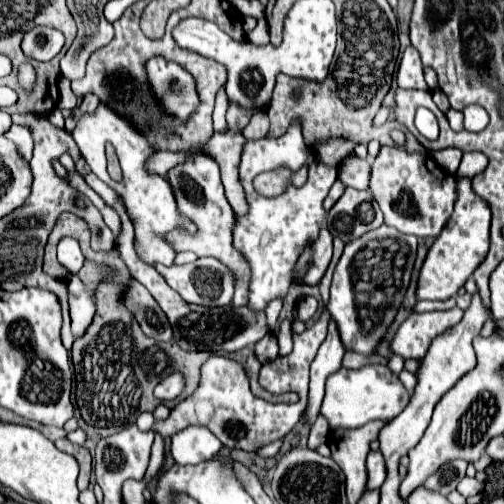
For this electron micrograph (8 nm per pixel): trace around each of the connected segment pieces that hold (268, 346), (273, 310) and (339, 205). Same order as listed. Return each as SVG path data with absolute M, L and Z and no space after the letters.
M274 333L266 335L262 341L256 343L254 351L256 351L256 357L258 357L260 363L276 359L278 357L278 339L276 339L276 335Z
M282 297L272 299L272 301L268 303L268 307L266 307L266 315L268 315L268 321L270 321L270 329L272 329L272 331L276 329L276 319L278 319L280 309L282 309Z
M348 187L328 213L328 231L348 243L376 229L382 219L374 213L372 199L374 197L370 191L358 191Z

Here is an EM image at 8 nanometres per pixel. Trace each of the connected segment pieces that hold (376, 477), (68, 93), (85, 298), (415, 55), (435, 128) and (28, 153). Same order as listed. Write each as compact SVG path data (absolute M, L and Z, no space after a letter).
M370 451L368 461L368 489L378 489L386 481L386 463L380 451Z
M60 79L58 89L60 89L58 107L60 107L60 109L74 109L74 107L76 107L76 95L74 95L72 89L70 89L70 81L68 81L68 79Z
M68 275L68 293L70 293L70 317L72 317L72 333L74 337L82 337L86 329L92 325L96 315L94 297L82 285L78 275Z
M412 45L404 51L404 57L402 57L400 67L398 67L398 79L396 81L398 81L398 87L404 87L404 89L430 91L430 87L424 81L420 53Z
M420 109L416 113L416 129L426 137L426 139L437 139L439 135L439 125L435 115L428 109Z
M12 125L10 131L6 133L6 137L18 145L18 149L20 149L22 157L26 157L26 161L32 159L34 139L32 139L32 131L26 125Z

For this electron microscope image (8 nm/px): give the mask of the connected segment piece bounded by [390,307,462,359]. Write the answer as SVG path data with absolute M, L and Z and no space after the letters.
M454 307L450 311L430 311L430 313L412 313L398 329L392 351L404 359L422 359L432 339L454 327L462 319L462 309Z

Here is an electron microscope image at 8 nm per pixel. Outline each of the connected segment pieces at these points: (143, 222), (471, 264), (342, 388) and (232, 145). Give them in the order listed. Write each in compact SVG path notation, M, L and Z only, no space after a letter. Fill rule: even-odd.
M100 103L94 113L84 113L80 117L80 121L76 123L76 129L72 131L72 137L74 137L76 145L80 147L80 153L88 161L92 173L98 179L102 179L108 187L112 187L116 193L122 195L122 199L126 203L126 209L128 209L128 216L134 225L134 247L138 251L140 259L144 259L144 262L148 265L154 265L154 263L162 263L166 267L174 265L176 251L168 243L166 235L174 229L184 229L184 231L192 233L192 221L178 211L176 197L174 197L170 181L166 177L148 173L146 163L154 153L154 147L150 145L150 141L140 133L140 129L134 125L134 121L120 115L118 111L114 111L106 103ZM106 141L110 141L114 145L116 153L118 153L120 167L122 167L122 173L124 173L122 183L114 183L108 177L106 157L104 157L104 143Z
M454 177L454 179L456 179L456 193L458 193L454 213L448 219L440 237L430 247L428 257L422 265L418 293L416 293L418 299L446 301L454 297L458 289L462 289L464 283L470 279L470 275L478 269L478 265L482 265L490 249L490 221L492 221L490 205L474 193L472 181L468 177Z
M364 365L360 369L342 367L326 381L326 397L322 403L322 415L328 419L330 429L356 429L368 421L392 421L402 409L406 409L410 393L394 371L386 365Z
M236 105L228 107L226 113L226 131L216 131L206 143L204 143L204 155L212 157L220 165L222 173L222 183L226 189L226 199L232 205L236 215L246 215L248 213L248 203L246 203L246 193L242 187L242 181L238 177L238 167L240 167L240 157L242 149L247 140L242 136L242 129L246 127L248 119L252 113L246 113L244 109L238 109Z

